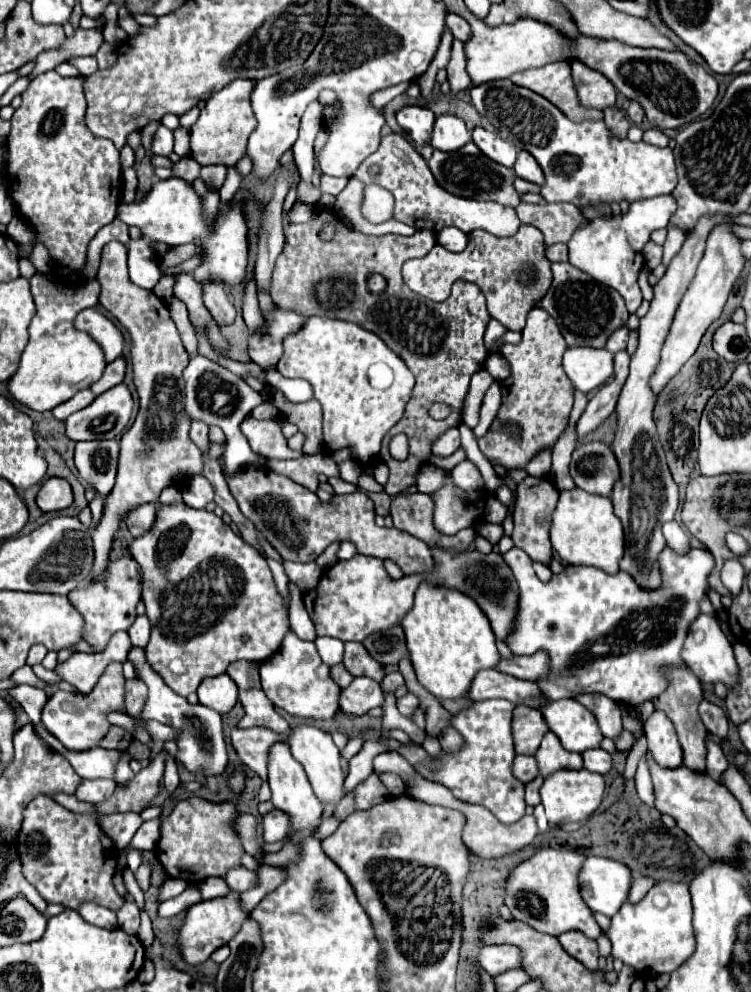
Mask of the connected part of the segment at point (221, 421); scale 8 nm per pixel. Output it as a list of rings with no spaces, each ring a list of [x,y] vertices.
[[[193,356],[187,364],[187,368],[183,370],[183,378],[185,378],[185,410],[189,412],[189,416],[193,420],[203,420],[205,424],[217,424],[219,428],[223,428],[229,446],[225,450],[225,474],[233,476],[237,470],[241,470],[243,466],[253,466],[253,464],[263,464],[263,458],[259,458],[257,454],[251,452],[245,436],[239,432],[239,424],[241,420],[263,402],[263,396],[259,392],[255,392],[243,378],[235,376],[233,372],[229,372],[227,368],[223,368],[221,364],[209,360],[207,356]]]

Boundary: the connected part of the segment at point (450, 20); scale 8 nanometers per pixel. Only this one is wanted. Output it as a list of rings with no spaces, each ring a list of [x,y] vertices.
[[[449,14],[449,16],[447,16],[447,26],[451,28],[453,36],[459,38],[461,42],[465,42],[465,40],[469,38],[469,34],[471,34],[469,24],[467,24],[461,16],[457,16],[457,14]]]

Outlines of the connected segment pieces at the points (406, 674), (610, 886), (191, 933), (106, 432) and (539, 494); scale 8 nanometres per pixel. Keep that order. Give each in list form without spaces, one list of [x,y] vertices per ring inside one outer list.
[[[403,656],[399,662],[399,672],[405,678],[405,686],[411,694],[415,694],[419,698],[419,708],[425,712],[425,720],[427,720],[427,734],[429,736],[439,736],[439,732],[443,728],[447,728],[451,724],[451,714],[437,702],[437,698],[433,694],[429,694],[415,678],[413,666],[409,656]]]
[[[587,856],[579,874],[579,886],[587,906],[605,916],[617,914],[629,896],[631,884],[633,872],[629,866],[601,856]]]
[[[229,890],[225,898],[213,898],[213,900],[203,900],[199,904],[193,904],[185,914],[185,920],[177,938],[183,958],[193,966],[205,962],[219,946],[225,946],[237,934],[237,930],[247,918],[249,918],[249,912],[241,908],[239,892],[233,892],[233,890]]]
[[[121,382],[97,396],[87,408],[65,420],[65,432],[71,440],[103,440],[123,434],[133,410],[129,388]]]
[[[527,476],[517,486],[517,502],[515,502],[515,512],[513,512],[515,530],[511,534],[513,544],[517,548],[525,550],[535,562],[541,562],[545,566],[549,566],[549,562],[553,558],[553,548],[551,548],[551,540],[549,540],[549,528],[551,528],[551,518],[553,518],[557,498],[559,498],[559,490],[547,478]]]

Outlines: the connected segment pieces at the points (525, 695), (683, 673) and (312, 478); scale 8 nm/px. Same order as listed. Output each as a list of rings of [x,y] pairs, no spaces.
[[[481,670],[473,680],[469,690],[469,698],[487,700],[487,698],[505,698],[509,702],[529,702],[537,700],[539,706],[545,706],[545,694],[541,694],[539,686],[529,680],[513,678],[511,674],[501,674],[499,670]]]
[[[673,668],[669,678],[671,678],[671,684],[659,696],[659,702],[657,702],[655,708],[663,710],[673,720],[673,724],[677,728],[677,734],[679,734],[679,740],[681,740],[681,746],[683,746],[683,752],[685,752],[683,754],[683,764],[689,766],[691,770],[703,772],[705,770],[705,754],[707,754],[707,750],[705,750],[705,734],[707,734],[707,730],[705,730],[705,726],[703,726],[703,722],[701,722],[701,718],[697,714],[697,706],[703,700],[701,682],[689,668],[681,668],[681,670]]]
[[[303,454],[301,458],[295,460],[269,460],[267,467],[281,476],[291,478],[293,482],[309,488],[311,492],[317,490],[319,474],[327,476],[338,476],[338,465],[333,462],[329,454]]]

